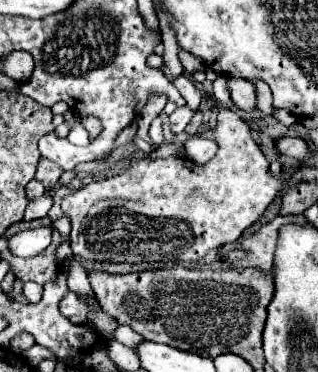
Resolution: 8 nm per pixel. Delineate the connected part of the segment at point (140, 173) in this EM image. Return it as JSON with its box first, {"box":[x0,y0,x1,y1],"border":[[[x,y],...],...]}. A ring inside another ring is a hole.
{"box":[61,76,285,264],"border":[[[219,76],[215,82],[213,82],[213,100],[215,100],[215,106],[219,108],[219,116],[217,116],[217,126],[215,126],[215,142],[219,144],[219,152],[215,154],[215,158],[211,158],[205,166],[197,166],[195,162],[189,162],[189,158],[179,158],[179,156],[169,156],[169,158],[143,158],[143,160],[133,160],[131,162],[131,168],[119,176],[113,176],[113,178],[107,178],[107,180],[99,180],[99,182],[91,182],[87,184],[85,188],[69,194],[63,198],[61,202],[61,208],[63,212],[69,216],[71,220],[71,248],[73,248],[73,254],[75,258],[81,258],[81,260],[87,260],[87,262],[113,262],[113,264],[121,264],[121,262],[127,262],[127,264],[141,264],[141,262],[197,262],[201,260],[207,252],[211,250],[217,250],[229,242],[235,242],[247,228],[251,228],[259,216],[267,210],[267,206],[275,200],[277,192],[285,186],[285,180],[279,180],[277,176],[273,176],[269,172],[269,162],[267,158],[263,156],[259,144],[253,140],[251,132],[249,132],[249,126],[247,122],[231,108],[231,98],[229,98],[229,88],[227,88],[227,80],[225,76]]]}

